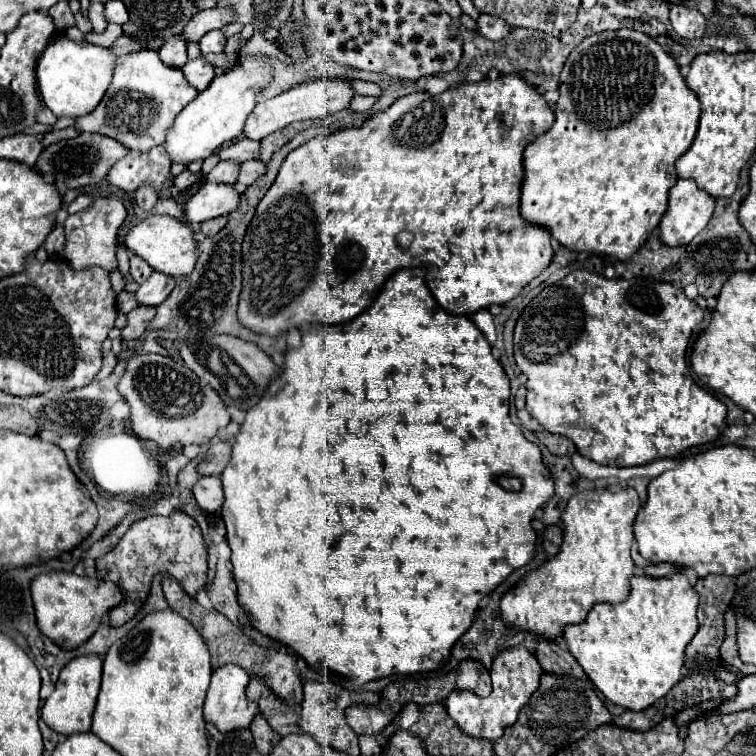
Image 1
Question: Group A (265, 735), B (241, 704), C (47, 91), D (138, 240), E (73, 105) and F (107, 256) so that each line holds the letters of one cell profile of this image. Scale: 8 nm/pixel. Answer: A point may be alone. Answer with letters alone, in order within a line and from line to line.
A
B
C E
D
F

